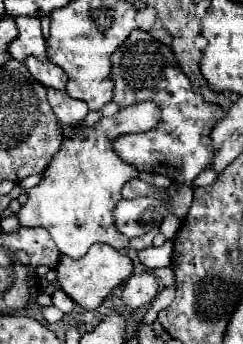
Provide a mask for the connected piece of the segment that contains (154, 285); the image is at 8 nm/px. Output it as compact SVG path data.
M144 271L144 273L132 275L124 283L124 287L120 291L120 299L128 309L140 309L140 307L152 303L156 299L158 291L160 291L160 281L156 279L156 275Z

